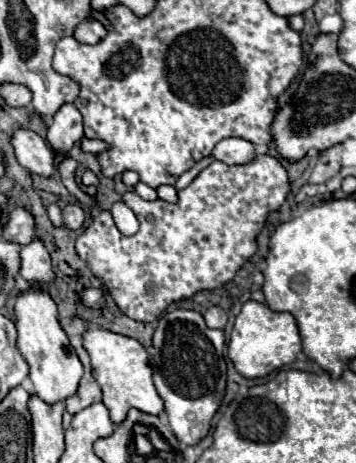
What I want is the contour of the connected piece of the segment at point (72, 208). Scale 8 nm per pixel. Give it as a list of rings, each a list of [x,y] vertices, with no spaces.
[[[67,205],[63,209],[63,221],[65,221],[65,225],[69,229],[75,229],[75,231],[81,229],[83,227],[83,221],[85,221],[83,207],[79,207],[79,205]]]

